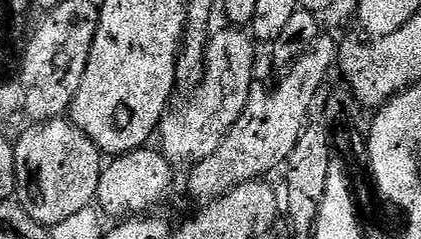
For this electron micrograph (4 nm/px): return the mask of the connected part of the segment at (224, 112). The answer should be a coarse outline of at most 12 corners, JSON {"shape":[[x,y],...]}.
{"shape":[[213,31],[204,82],[165,115],[169,164],[202,163],[252,97],[253,37]]}

